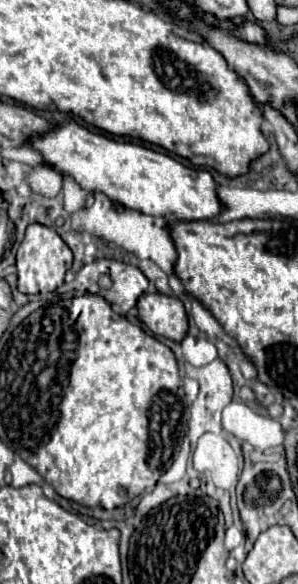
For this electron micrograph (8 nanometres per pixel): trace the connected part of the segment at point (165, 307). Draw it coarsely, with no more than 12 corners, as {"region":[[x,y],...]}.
{"region":[[145,294],[141,322],[157,336],[181,342],[189,322],[175,296]]}

